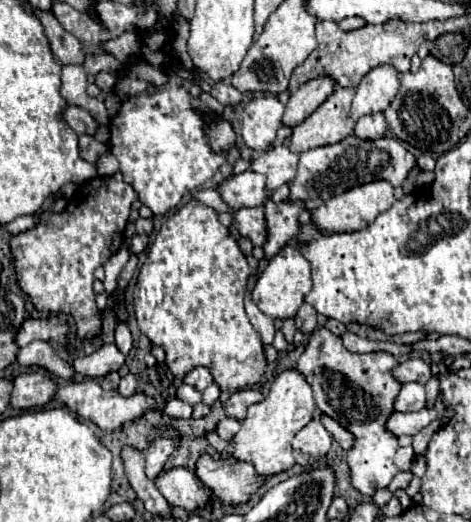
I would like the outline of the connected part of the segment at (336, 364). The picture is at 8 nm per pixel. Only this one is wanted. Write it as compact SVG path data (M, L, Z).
M325 327L313 331L309 345L305 347L303 355L297 361L297 369L305 375L307 383L313 387L313 397L315 397L317 407L355 435L355 447L351 447L351 451L347 451L347 463L351 469L351 485L359 493L369 495L369 497L375 495L377 489L387 487L391 483L391 479L397 475L397 467L393 465L393 455L399 449L399 445L397 445L397 439L385 429L385 421L391 415L391 403L401 389L401 383L397 383L391 377L391 369L395 365L397 365L397 361L389 353L367 353L367 355L349 353L343 347L341 337L333 335Z

